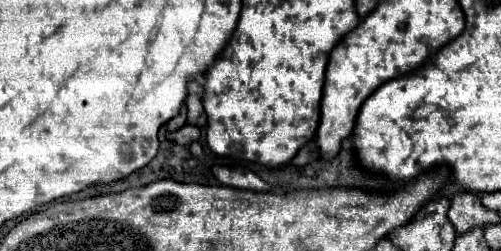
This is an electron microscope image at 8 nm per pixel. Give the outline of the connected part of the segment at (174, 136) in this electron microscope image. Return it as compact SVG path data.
M184 125L182 129L170 133L170 139L178 145L186 146L190 145L192 141L196 141L200 137L200 129L194 127L194 125Z

